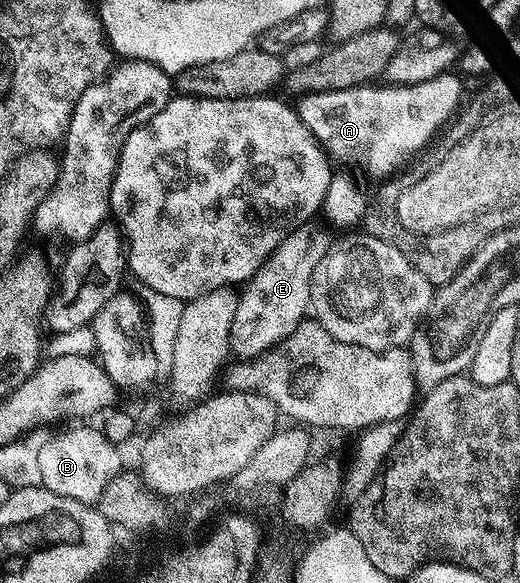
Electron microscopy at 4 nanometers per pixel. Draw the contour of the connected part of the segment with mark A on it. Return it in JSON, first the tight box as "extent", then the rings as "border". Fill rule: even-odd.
{"extent":[296,74,463,180],"border":[[[437,74],[432,76],[432,80],[411,86],[367,84],[336,92],[304,94],[299,101],[302,103],[297,103],[296,109],[302,123],[312,132],[327,155],[335,159],[352,158],[356,162],[362,160],[367,172],[377,180],[382,180],[393,175],[393,170],[405,158],[418,149],[421,151],[421,146],[438,128],[442,125],[445,127],[455,115],[460,106],[458,101],[462,98],[463,81],[455,74]]]}

